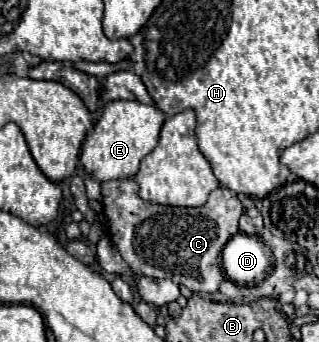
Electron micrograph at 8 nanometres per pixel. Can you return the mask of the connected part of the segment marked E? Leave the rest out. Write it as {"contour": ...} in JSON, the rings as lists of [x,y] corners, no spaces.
{"contour":[[[129,100],[107,102],[101,118],[97,120],[93,132],[85,138],[81,148],[81,164],[85,168],[85,174],[93,176],[97,182],[135,176],[139,162],[157,146],[163,122],[165,118],[155,106]]]}

